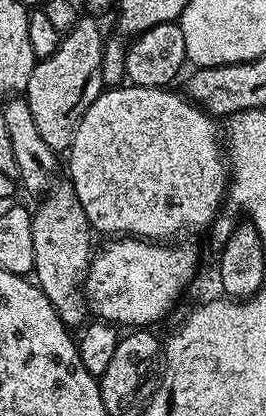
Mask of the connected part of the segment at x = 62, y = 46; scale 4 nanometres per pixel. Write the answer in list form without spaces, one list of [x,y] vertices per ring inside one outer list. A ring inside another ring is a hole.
[[[80,17],[70,30],[63,32],[55,57],[37,62],[26,98],[30,105],[30,117],[42,133],[42,141],[57,153],[67,152],[72,145],[72,135],[78,129],[80,118],[90,109],[100,92],[105,90],[103,79],[103,51],[105,36],[100,36],[100,27],[95,18]],[[60,59],[68,59],[68,67]]]

